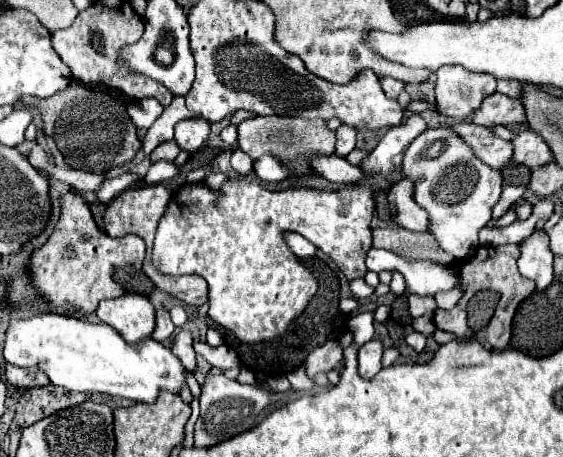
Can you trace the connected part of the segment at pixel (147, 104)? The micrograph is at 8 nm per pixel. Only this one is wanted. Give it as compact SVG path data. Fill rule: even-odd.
M147 97L147 99L141 99L133 105L129 105L127 113L137 129L149 129L153 125L153 121L161 115L161 103L155 101L153 97Z

